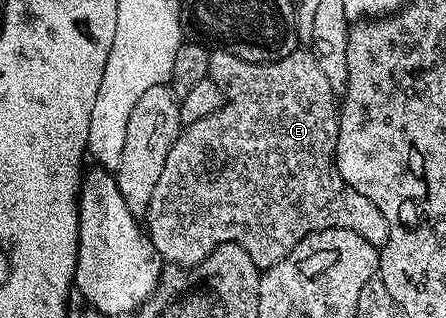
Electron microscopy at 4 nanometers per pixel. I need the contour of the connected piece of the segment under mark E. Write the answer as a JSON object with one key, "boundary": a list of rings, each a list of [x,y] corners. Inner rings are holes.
{"boundary":[[[214,48],[210,50],[210,74],[215,84],[222,89],[224,99],[222,106],[213,114],[189,123],[179,133],[178,139],[172,144],[172,152],[168,152],[168,160],[164,160],[164,172],[160,172],[160,180],[156,180],[156,188],[152,188],[152,200],[146,207],[144,215],[144,226],[148,231],[148,237],[163,263],[189,268],[203,262],[220,244],[235,242],[237,246],[243,246],[246,249],[248,256],[252,256],[259,271],[264,271],[272,264],[284,260],[284,256],[288,256],[288,252],[292,252],[292,248],[296,248],[296,244],[300,244],[300,240],[304,240],[312,232],[328,228],[351,230],[364,236],[364,240],[368,240],[368,244],[382,247],[388,240],[388,228],[390,227],[388,220],[384,220],[384,212],[380,212],[380,208],[376,208],[376,204],[372,204],[372,200],[368,196],[360,196],[360,192],[356,192],[356,188],[348,185],[340,176],[338,166],[334,162],[334,149],[338,143],[340,102],[332,92],[332,84],[328,84],[324,71],[317,66],[309,49],[296,49],[288,56],[275,62],[249,62],[240,60],[240,56],[227,50]]]}

